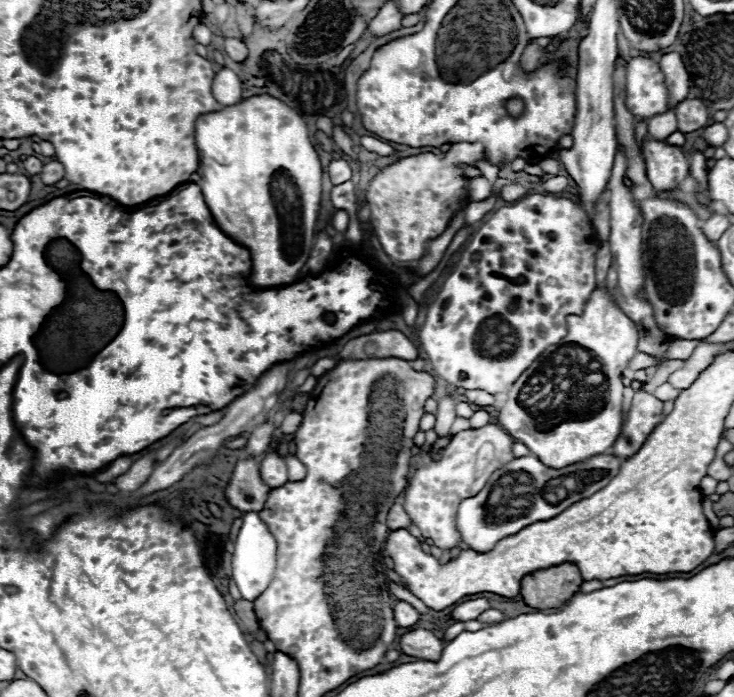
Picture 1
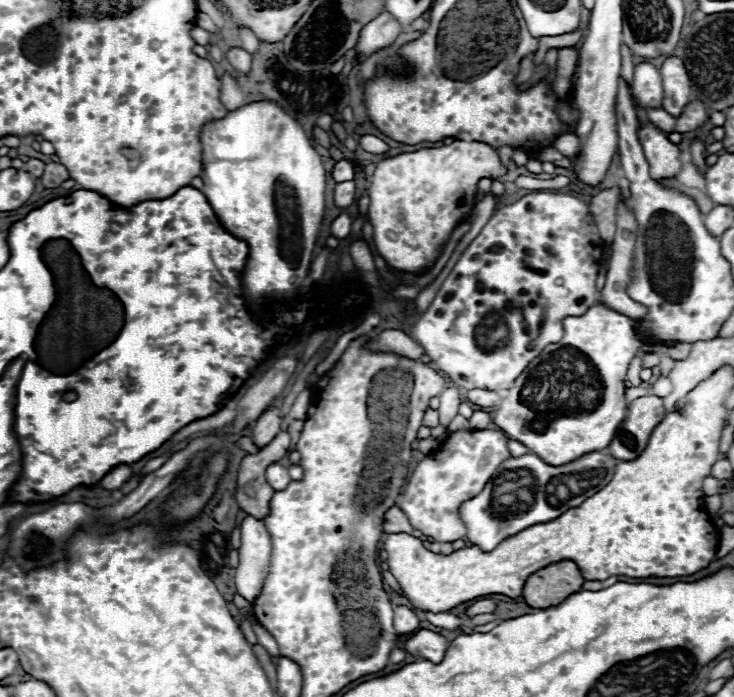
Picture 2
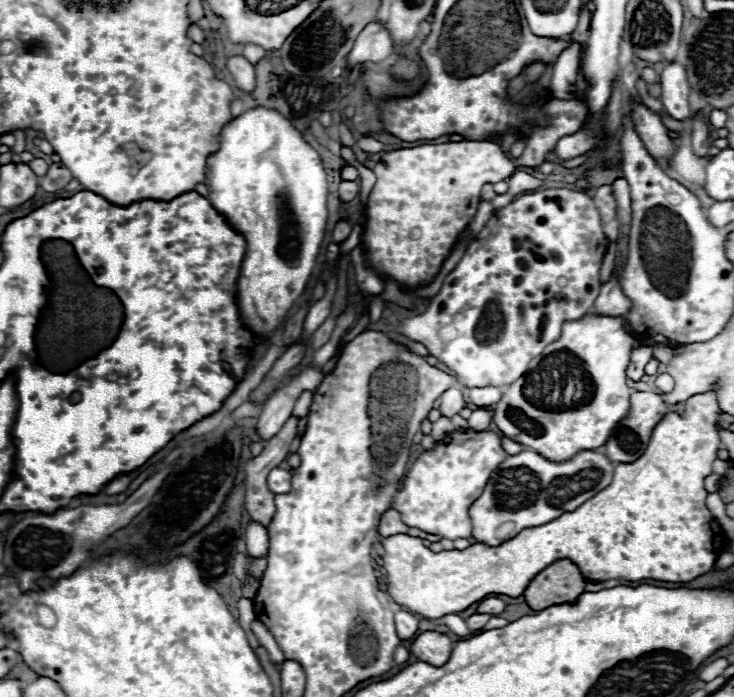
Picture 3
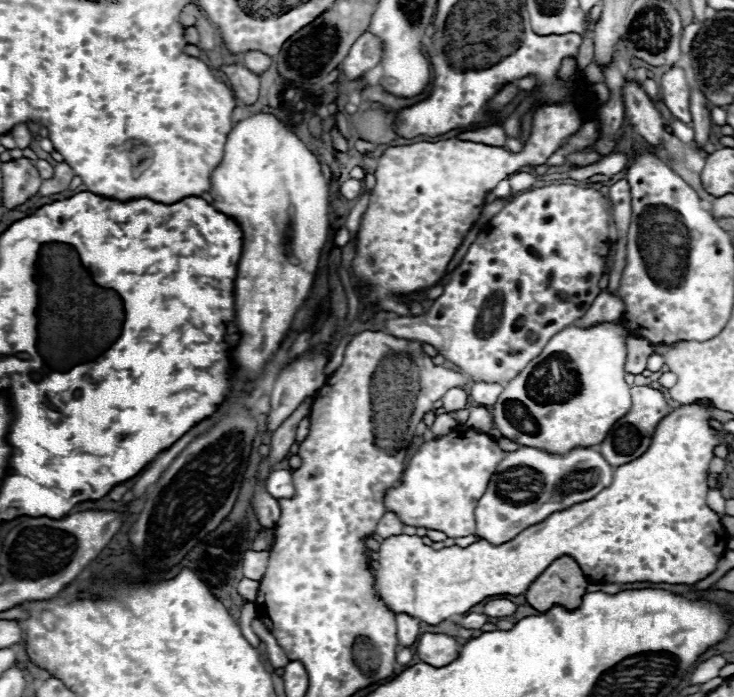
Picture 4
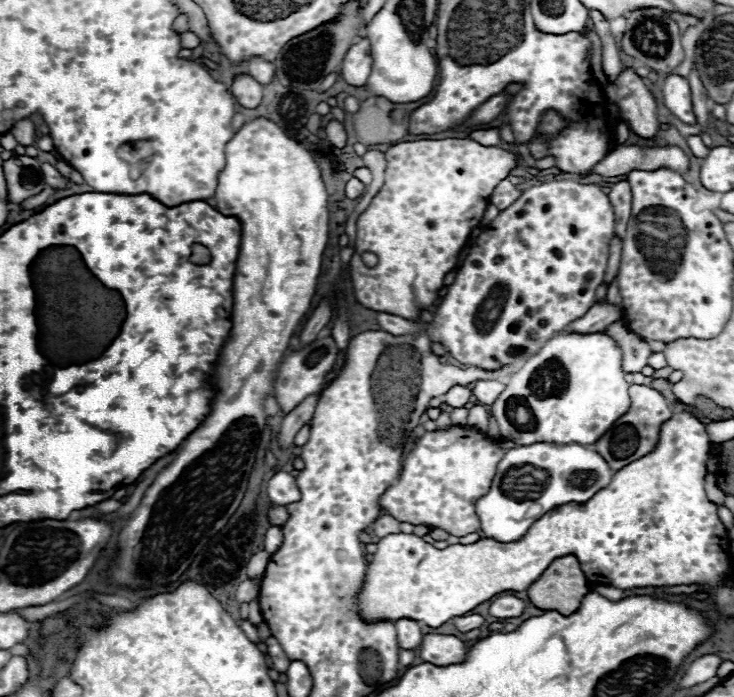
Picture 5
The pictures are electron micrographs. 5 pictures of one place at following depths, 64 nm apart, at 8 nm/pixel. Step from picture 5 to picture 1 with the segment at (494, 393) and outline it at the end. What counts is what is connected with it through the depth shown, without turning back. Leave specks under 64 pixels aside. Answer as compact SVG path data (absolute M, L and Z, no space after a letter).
M466 390L464 396L470 404L478 404L478 406L492 406L496 400L492 394L488 394L484 390Z

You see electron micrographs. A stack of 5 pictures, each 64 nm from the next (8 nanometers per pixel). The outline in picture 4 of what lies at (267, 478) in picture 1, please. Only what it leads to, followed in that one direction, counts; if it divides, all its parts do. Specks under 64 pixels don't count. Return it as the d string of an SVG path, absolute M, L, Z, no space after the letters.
M274 470L266 480L266 492L280 500L280 498L292 498L294 496L294 484L292 484L292 472L288 470Z

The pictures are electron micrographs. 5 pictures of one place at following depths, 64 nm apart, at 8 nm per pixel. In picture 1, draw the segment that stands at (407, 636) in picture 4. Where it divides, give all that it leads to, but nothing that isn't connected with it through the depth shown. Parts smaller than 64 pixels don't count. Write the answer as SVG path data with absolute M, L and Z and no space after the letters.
M398 600L394 604L394 620L396 620L396 626L400 628L412 628L416 622L418 622L418 610L414 606L410 606L408 602L404 600Z

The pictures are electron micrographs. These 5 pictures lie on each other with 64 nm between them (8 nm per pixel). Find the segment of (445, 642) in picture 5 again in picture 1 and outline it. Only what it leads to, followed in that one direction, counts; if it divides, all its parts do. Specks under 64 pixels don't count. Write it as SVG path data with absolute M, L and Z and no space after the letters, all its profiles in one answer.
M416 628L406 632L400 638L400 650L408 656L416 656L422 660L438 660L442 650L444 650L444 640L436 638L434 632L424 630L424 628Z

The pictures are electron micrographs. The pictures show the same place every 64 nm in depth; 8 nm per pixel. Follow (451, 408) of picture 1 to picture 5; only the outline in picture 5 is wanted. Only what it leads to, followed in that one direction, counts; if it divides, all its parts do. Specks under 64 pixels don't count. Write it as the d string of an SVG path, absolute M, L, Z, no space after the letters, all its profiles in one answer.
M466 384L466 386L452 386L452 388L442 396L442 400L444 400L444 404L448 404L448 406L452 406L452 408L462 408L464 404L468 404L470 396L472 396L472 388Z

